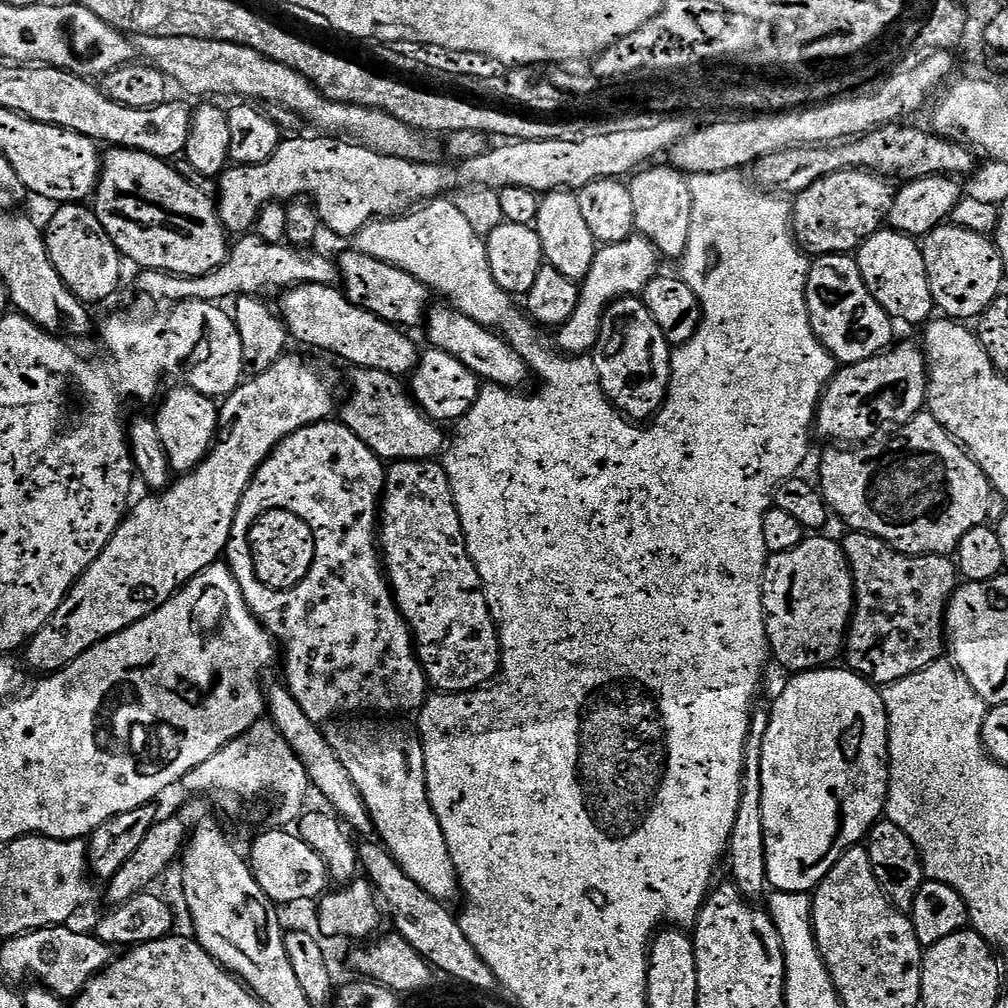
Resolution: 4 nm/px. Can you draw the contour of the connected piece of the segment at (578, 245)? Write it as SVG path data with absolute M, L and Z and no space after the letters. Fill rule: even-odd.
M572 190L547 193L540 201L534 227L542 242L547 267L558 270L558 274L566 274L566 278L583 282L594 266L598 245L594 234L590 234L590 226L586 226L586 218L582 216L579 195Z

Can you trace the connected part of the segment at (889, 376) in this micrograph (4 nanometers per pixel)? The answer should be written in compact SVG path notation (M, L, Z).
M897 343L866 362L843 365L825 388L817 408L817 435L830 442L857 444L873 441L881 424L907 424L923 411L928 396L928 362L916 343Z

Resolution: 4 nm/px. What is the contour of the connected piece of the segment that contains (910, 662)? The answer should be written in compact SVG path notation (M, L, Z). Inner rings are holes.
M849 531L847 535L848 537L842 540L842 547L848 565L852 568L852 586L854 589L854 611L846 633L847 667L877 686L893 684L910 674L920 672L923 668L929 668L935 660L941 659L946 652L946 613L948 603L955 595L958 587L957 565L948 556L908 556L905 552L897 552L895 548L891 548L886 541L879 540L878 537L865 532Z

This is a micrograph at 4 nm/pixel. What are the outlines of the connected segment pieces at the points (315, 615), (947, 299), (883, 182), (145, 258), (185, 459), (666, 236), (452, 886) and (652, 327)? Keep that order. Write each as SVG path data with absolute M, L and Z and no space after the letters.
M325 422L323 424L311 424L302 430L298 430L294 434L290 434L290 438L285 440L276 447L266 458L266 462L262 464L250 486L246 490L246 494L242 494L242 502L238 506L238 514L234 518L234 530L230 534L230 542L228 543L228 551L226 553L226 563L228 569L234 574L234 578L238 582L238 586L242 590L242 598L244 604L252 615L256 617L259 624L264 627L269 634L272 635L273 640L282 649L282 664L284 660L284 676L286 687L290 690L290 694L298 702L298 706L302 706L302 714L306 714L306 718L310 718L316 724L321 726L327 725L327 720L332 720L335 716L340 716L343 712L360 712L365 708L365 713L380 714L376 712L412 712L424 707L424 701L430 695L430 685L428 683L428 676L424 672L424 668L420 665L420 660L416 657L416 646L412 638L412 629L408 627L407 621L404 620L403 614L400 612L399 605L396 604L395 597L392 596L392 590L388 583L387 575L382 567L382 557L378 551L378 513L382 507L382 497L384 494L384 481L386 479L386 464L379 456L374 454L374 450L370 450L370 446L366 446L366 442L362 442L362 438L358 438L358 434L351 432L343 422Z
M948 222L923 237L922 249L933 302L940 312L944 311L941 313L947 319L975 321L983 317L984 311L1001 295L1006 269L1002 266L995 239Z
M848 169L828 175L800 192L793 201L793 232L801 248L813 257L850 254L885 225L896 201L897 185L879 173Z
M109 147L102 156L94 211L121 257L133 260L137 269L201 276L227 262L230 251L230 236L220 221L217 201L206 193L182 178L169 161L129 148Z
M181 386L172 388L159 401L160 409L154 412L158 438L168 455L173 473L192 472L199 466L216 443L216 429L220 427L220 409L217 401L201 392Z
M648 166L637 171L628 184L630 198L634 198L636 232L646 237L661 257L668 259L669 256L676 262L683 257L690 242L694 218L694 199L691 197L689 177L671 166L652 167L656 166Z
M360 718L356 729L348 736L338 751L342 758L342 766L350 770L350 778L354 786L362 794L368 807L375 829L381 832L381 839L392 857L400 863L400 869L426 894L436 900L451 901L451 896L458 892L458 875L456 861L448 848L447 836L440 825L440 819L434 814L432 803L428 797L428 763L424 757L424 741L415 731L407 732L396 724L379 724L376 718Z
M626 296L611 304L604 313L600 342L594 349L598 378L609 402L633 421L651 421L668 396L668 385L672 382L672 353L673 349L643 299Z

